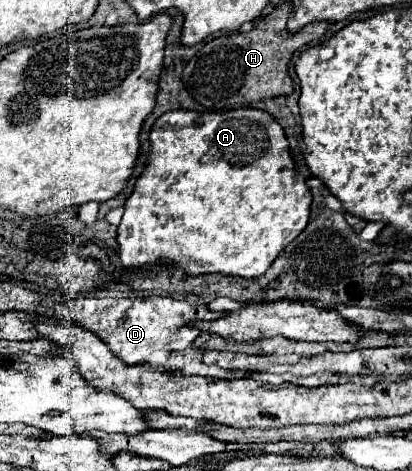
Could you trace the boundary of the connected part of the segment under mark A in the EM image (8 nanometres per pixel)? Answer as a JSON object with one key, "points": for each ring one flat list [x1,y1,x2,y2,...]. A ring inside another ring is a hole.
{"points":[[253,107,209,113,177,109,164,113,155,122,149,143,151,151,143,173,125,201,125,213,117,229,123,267,191,261,201,265,201,269,183,269,191,277,225,273,251,279,263,275,287,243,305,229,311,193,305,177,293,165,281,125,269,113]]}

